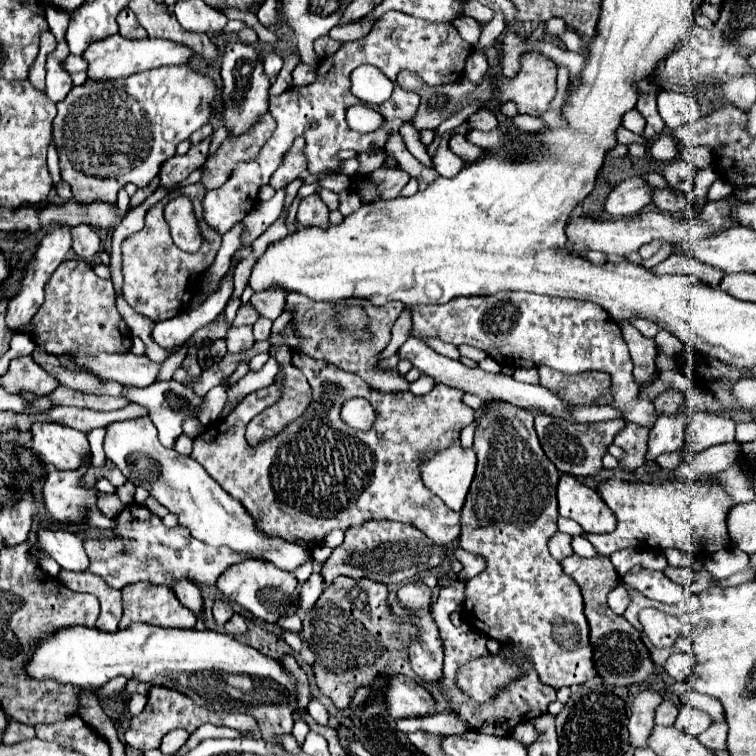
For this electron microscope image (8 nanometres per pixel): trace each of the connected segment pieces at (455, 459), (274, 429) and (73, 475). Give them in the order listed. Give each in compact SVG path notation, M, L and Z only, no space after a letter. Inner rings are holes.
M460 440L452 448L436 452L420 466L420 478L424 486L434 492L448 508L460 512L474 478L476 454L472 448L462 448Z
M280 348L274 354L278 366L282 368L282 396L266 410L262 410L250 424L246 426L246 440L250 444L258 444L274 434L278 434L288 422L296 420L310 402L310 384L304 374L292 366L292 350Z
M88 466L80 468L80 472L50 470L42 488L42 504L52 514L52 518L80 520L86 514L90 518L90 524L112 530L116 526L116 520L100 516L100 512L96 512L96 494L80 486L80 478L86 468ZM86 504L90 510L84 508Z

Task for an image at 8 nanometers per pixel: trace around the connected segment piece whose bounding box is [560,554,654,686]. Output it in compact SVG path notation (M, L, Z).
M576 554L564 558L560 562L564 572L576 580L576 584L582 590L584 596L584 614L590 624L590 642L594 650L594 660L600 678L604 684L616 684L616 686L630 686L644 682L650 674L654 674L654 664L650 660L650 654L646 646L642 644L640 634L624 622L622 616L616 616L614 612L608 612L606 596L610 590L614 590L620 584L620 576L614 570L610 558L606 556L592 556L592 558L580 558Z

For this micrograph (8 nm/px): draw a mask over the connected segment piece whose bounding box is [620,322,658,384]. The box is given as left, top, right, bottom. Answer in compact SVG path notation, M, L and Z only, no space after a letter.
M630 322L620 324L620 326L622 326L624 340L626 340L628 348L630 348L632 360L634 360L634 378L636 378L638 384L642 384L656 370L656 356L658 356L656 344L654 344L652 338L644 338Z

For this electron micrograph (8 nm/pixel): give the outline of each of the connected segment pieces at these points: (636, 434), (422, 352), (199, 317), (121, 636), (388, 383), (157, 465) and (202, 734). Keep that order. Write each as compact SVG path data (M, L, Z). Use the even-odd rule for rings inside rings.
M632 422L626 424L626 428L614 438L614 444L624 450L624 456L618 460L620 470L624 472L634 472L644 464L646 456L646 428L636 426Z
M408 338L400 350L398 350L400 358L402 360L410 360L414 364L414 368L418 368L422 374L428 374L430 378L434 378L434 382L440 382L440 384L448 384L452 388L460 388L464 392L470 392L470 394L476 394L484 404L490 404L494 400L498 402L508 402L508 404L514 404L514 406L520 406L520 408L538 408L538 410L544 410L548 414L554 414L554 416L560 416L560 418L566 418L566 420L572 420L570 418L570 406L564 404L564 400L560 400L560 396L556 396L554 392L548 392L546 388L540 388L540 386L532 386L532 384L520 384L516 382L514 378L510 376L500 376L500 374L490 374L490 372L484 372L480 368L466 368L464 364L460 364L458 360L450 360L438 352L434 352L432 348L428 348L424 342L420 342L418 338Z
M224 282L220 286L220 292L212 294L200 308L158 322L152 330L152 340L162 348L174 348L178 344L184 344L200 326L212 322L224 310L232 292L234 292L234 282L232 284Z
M132 624L132 628L110 634L96 628L64 628L38 644L30 664L26 664L26 672L34 680L54 678L60 684L82 688L100 688L116 676L176 688L204 708L226 712L236 708L252 714L264 740L278 740L280 734L290 732L294 726L292 714L296 712L296 686L286 668L252 646L212 630ZM226 676L248 676L254 682L252 694L256 696L256 702L234 702L234 694L230 694L228 684L224 684Z
M299 293L288 294L288 304L285 306L286 311L292 314L291 323L298 332L299 345L298 350L304 352L310 358L316 360L326 360L332 364L340 362L340 368L346 368L350 372L360 374L360 378L368 384L372 384L372 388L380 390L380 392L400 392L400 390L408 390L408 382L400 376L400 372L396 368L384 370L380 368L380 352L388 346L390 342L390 328L396 322L396 318L400 316L400 312L404 310L404 304L400 302L392 302L392 304L384 304L384 306L374 306L368 300L360 300L360 304L364 306L368 318L370 318L370 334L369 343L357 342L350 334L342 332L336 324L334 324L334 313L336 311L348 308L348 304L334 304L329 302L316 302Z
M148 416L110 424L104 438L104 452L120 468L126 480L130 480L134 486L146 488L150 496L156 498L170 514L178 516L178 526L186 528L196 540L208 546L228 546L234 552L242 552L254 560L270 562L286 572L294 572L310 556L306 548L262 532L250 512L228 492L224 492L196 460L164 448Z
M204 724L192 736L198 736L200 740L206 740L206 738L240 738L240 736L244 736L244 732L238 732L238 730L228 728L228 726Z

